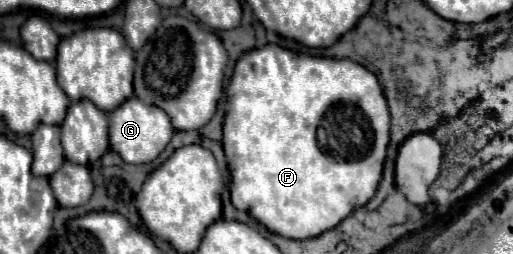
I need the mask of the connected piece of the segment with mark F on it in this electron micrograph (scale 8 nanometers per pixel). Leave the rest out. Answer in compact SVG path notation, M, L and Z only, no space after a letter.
M268 44L242 54L236 62L226 94L228 110L224 116L222 144L232 174L232 204L238 210L252 214L268 230L284 238L314 238L338 226L376 194L390 140L390 112L378 78L370 70L352 60L314 58Z

